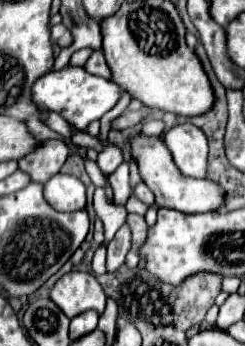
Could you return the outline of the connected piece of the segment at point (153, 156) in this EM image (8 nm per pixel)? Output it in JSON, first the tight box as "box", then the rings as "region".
{"box":[128,133,224,213],"region":[[[138,133],[128,139],[128,145],[132,159],[138,163],[142,181],[156,195],[158,207],[176,209],[182,213],[206,213],[206,211],[216,211],[224,203],[224,191],[220,185],[208,179],[190,179],[180,175],[178,167],[172,163],[170,151],[164,147],[164,141],[160,137],[148,137],[144,133]]]}

